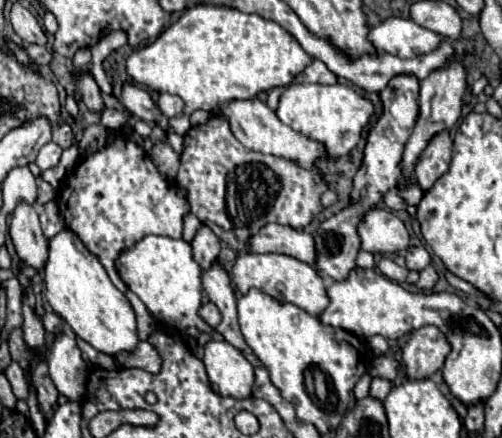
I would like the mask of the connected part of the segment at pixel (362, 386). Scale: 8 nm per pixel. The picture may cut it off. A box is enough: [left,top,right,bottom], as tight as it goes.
[353,373,371,399]

